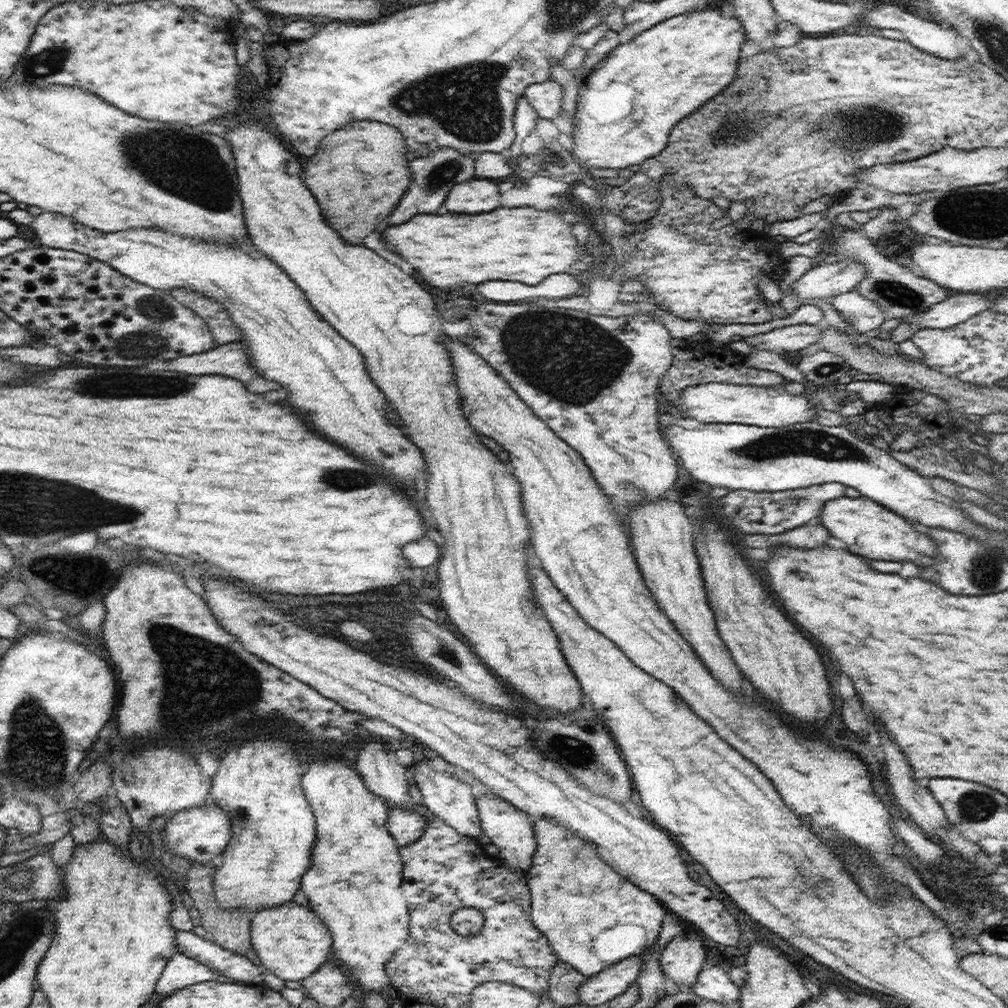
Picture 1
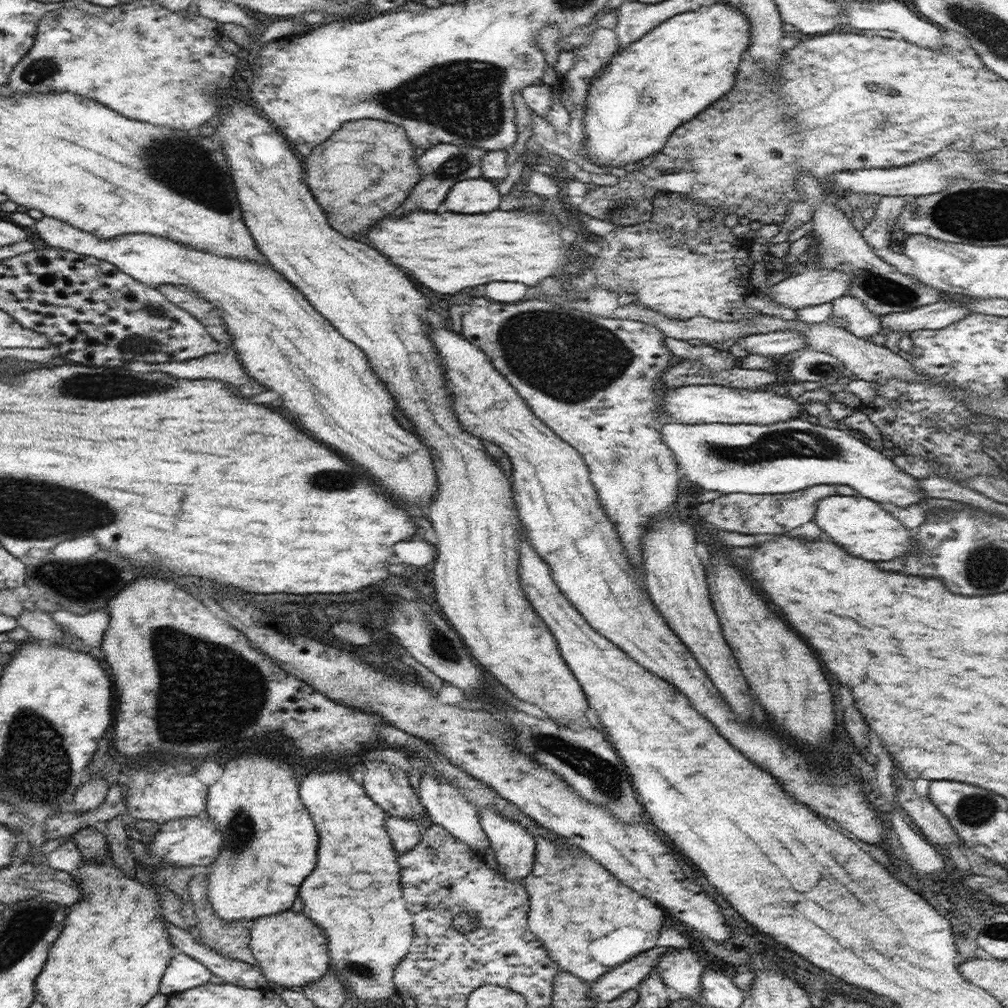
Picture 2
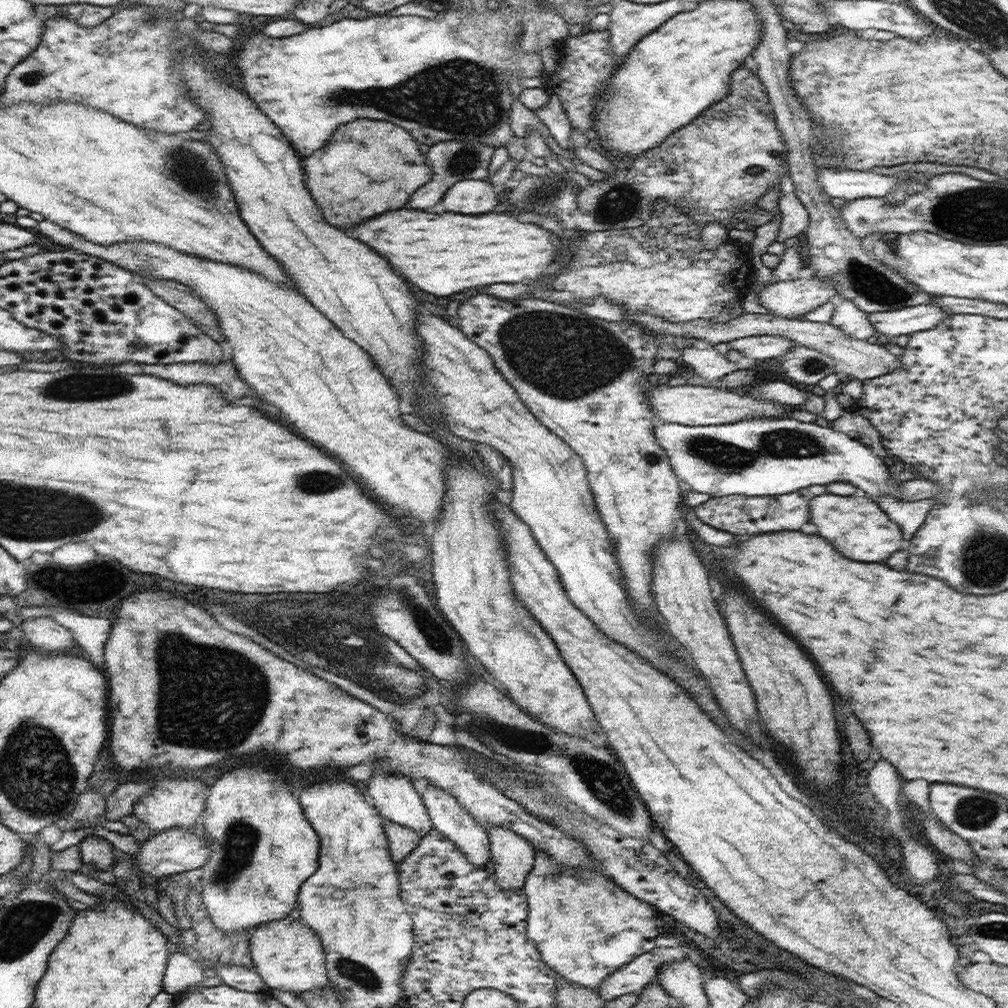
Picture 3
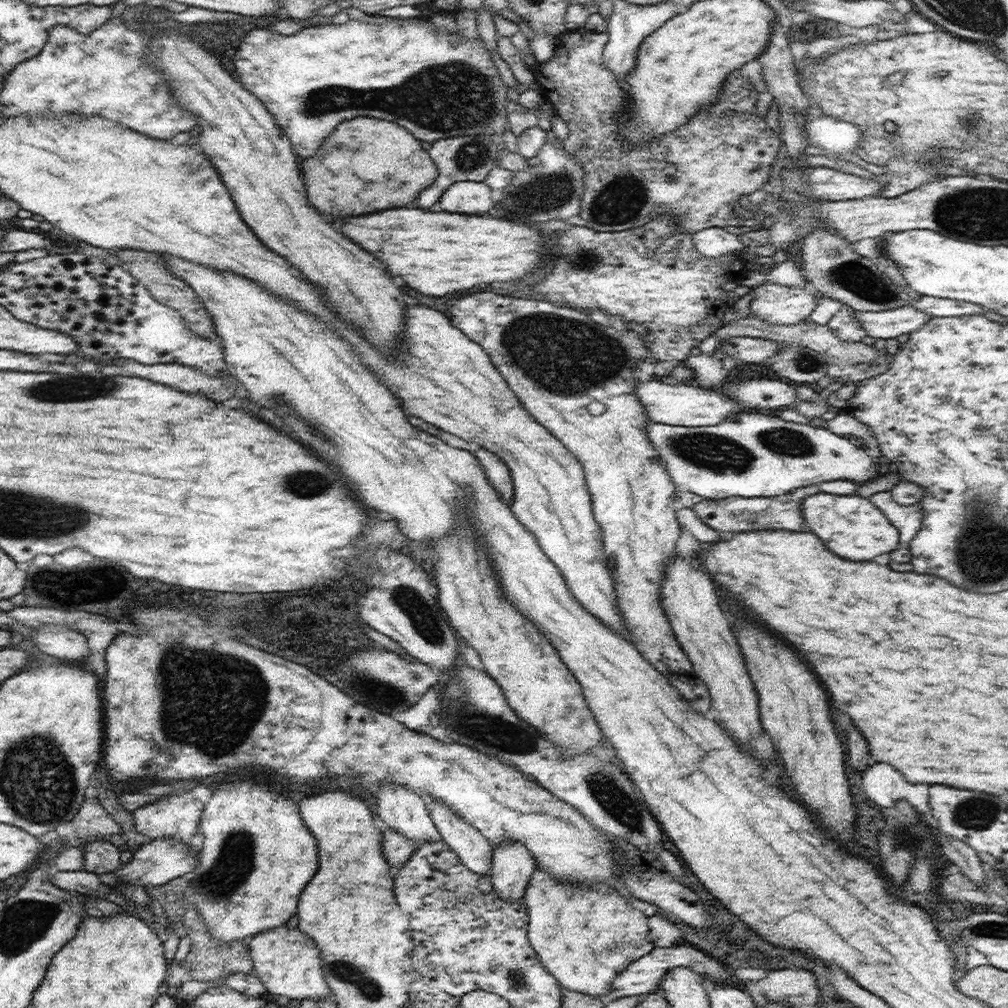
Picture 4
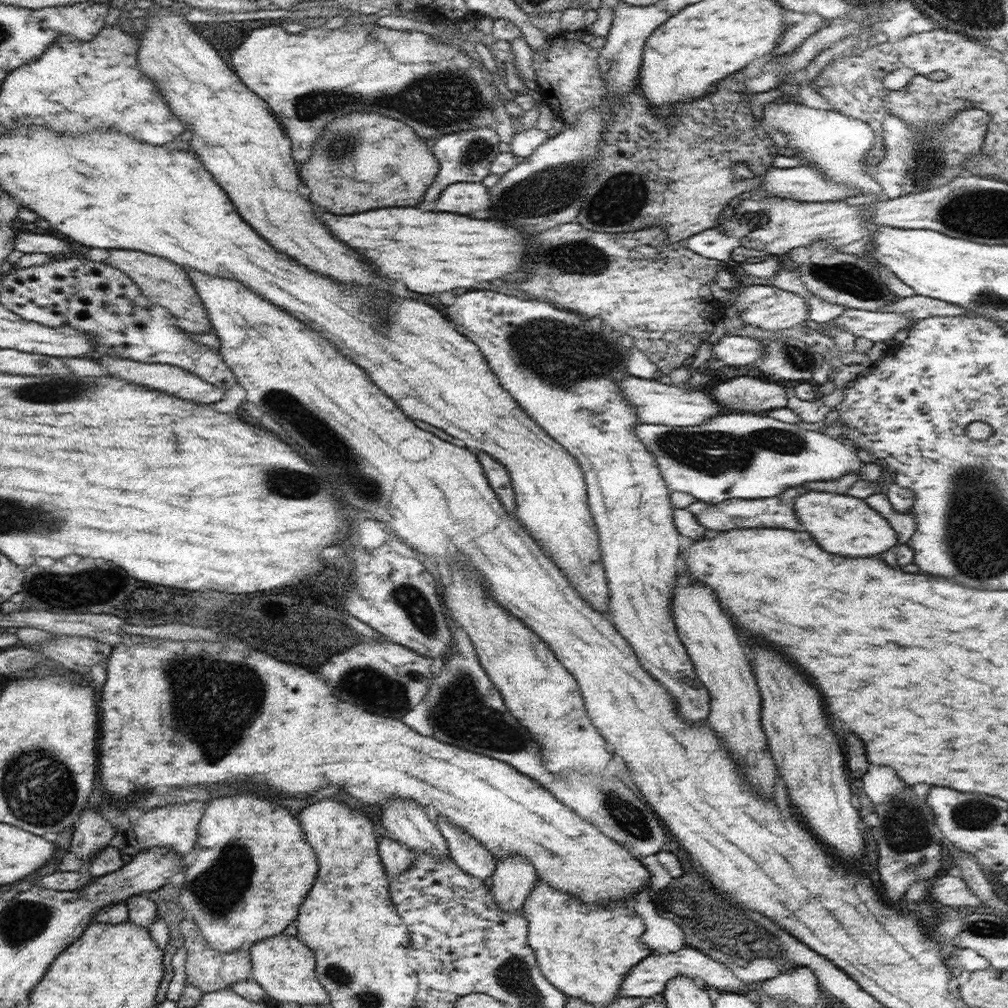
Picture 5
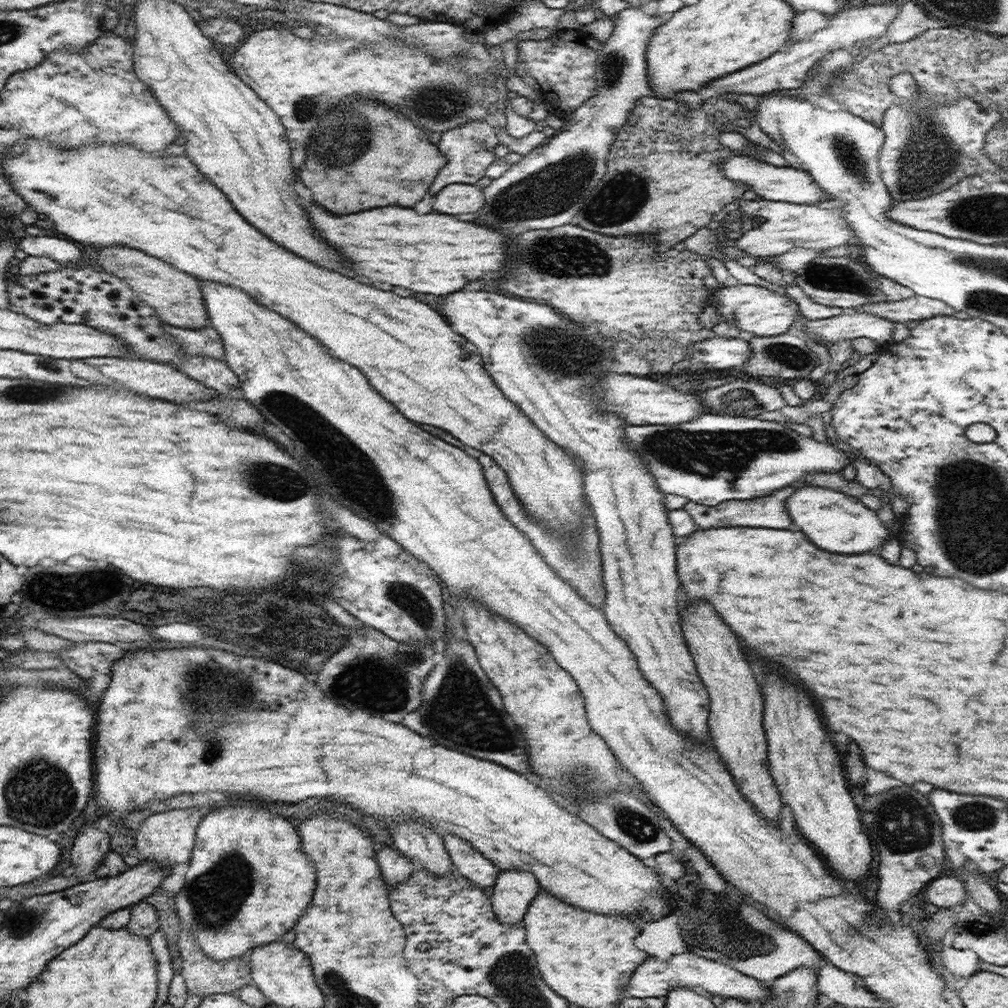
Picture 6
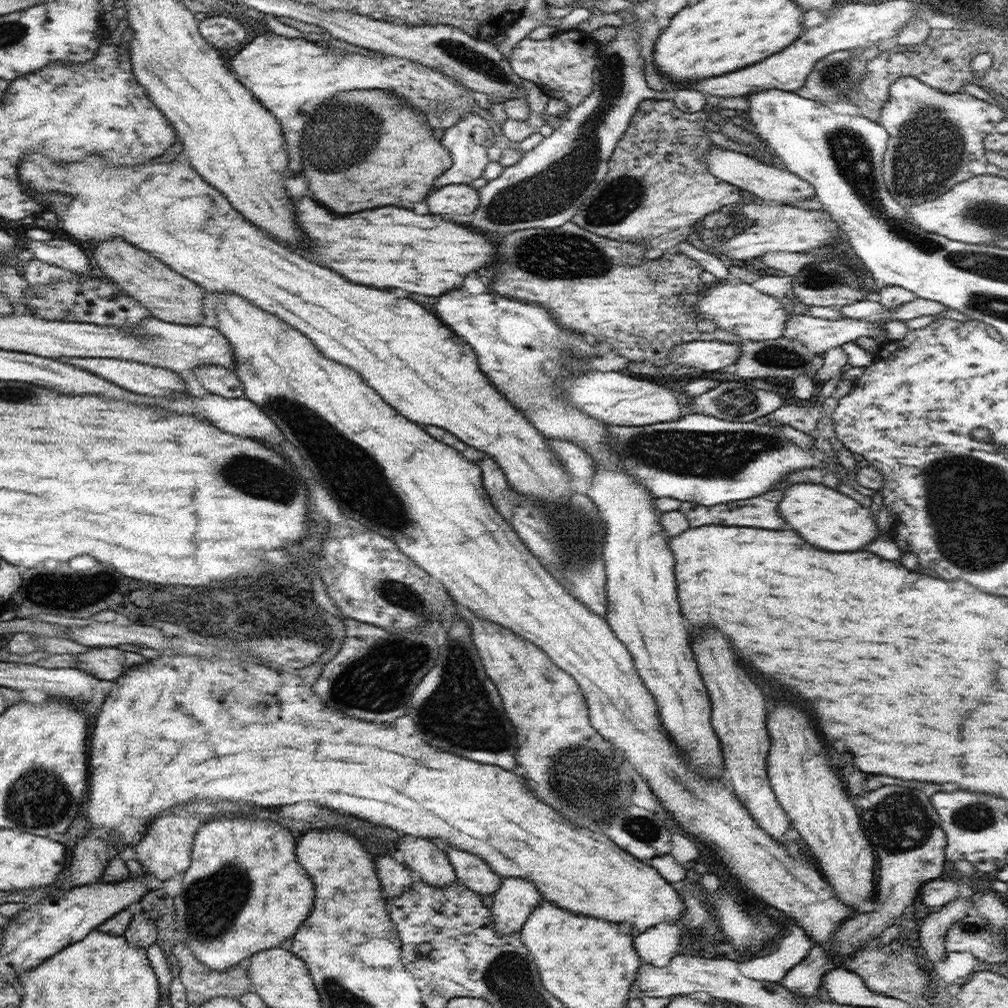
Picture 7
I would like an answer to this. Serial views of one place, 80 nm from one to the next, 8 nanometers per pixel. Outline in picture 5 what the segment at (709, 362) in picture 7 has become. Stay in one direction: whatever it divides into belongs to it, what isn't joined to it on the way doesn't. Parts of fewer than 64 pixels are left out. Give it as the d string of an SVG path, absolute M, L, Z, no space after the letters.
M724 335L712 346L711 362L718 366L731 366L737 368L750 364L756 364L763 355L765 342L750 339L748 336Z

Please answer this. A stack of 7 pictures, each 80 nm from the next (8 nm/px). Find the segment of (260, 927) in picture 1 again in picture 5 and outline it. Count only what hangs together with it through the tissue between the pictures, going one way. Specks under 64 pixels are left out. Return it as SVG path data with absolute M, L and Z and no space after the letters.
M280 933L263 938L248 946L251 956L251 976L266 991L268 998L277 1005L283 1002L302 1004L325 1004L329 1002L327 990L316 974L316 959L299 938Z

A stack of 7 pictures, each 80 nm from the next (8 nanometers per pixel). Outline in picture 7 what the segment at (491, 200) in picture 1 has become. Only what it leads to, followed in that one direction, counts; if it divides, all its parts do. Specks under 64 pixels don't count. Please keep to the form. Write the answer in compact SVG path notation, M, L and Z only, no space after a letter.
M466 184L442 186L426 200L430 214L440 214L446 220L450 214L458 214L458 216L472 214L478 202L480 202L480 194Z

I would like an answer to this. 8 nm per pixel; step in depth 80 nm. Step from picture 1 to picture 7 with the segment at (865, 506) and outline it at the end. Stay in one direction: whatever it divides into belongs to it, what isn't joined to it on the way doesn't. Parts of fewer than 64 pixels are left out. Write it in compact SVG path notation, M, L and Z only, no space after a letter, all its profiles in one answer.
M794 484L778 504L780 516L808 542L830 552L854 552L864 548L878 534L870 509L824 484Z

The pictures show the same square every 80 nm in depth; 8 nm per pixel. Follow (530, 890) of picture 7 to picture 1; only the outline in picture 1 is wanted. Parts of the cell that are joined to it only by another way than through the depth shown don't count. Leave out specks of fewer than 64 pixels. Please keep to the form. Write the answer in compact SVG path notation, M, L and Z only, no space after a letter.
M490 792L475 799L483 832L491 838L490 849L510 868L527 870L532 866L537 842L533 831L533 820L525 812L517 810L510 802Z

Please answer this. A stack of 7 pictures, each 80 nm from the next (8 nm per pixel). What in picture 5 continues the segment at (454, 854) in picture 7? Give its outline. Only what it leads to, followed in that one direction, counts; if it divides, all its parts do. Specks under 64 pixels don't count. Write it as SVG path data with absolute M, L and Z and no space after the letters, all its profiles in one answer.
M439 814L436 826L446 839L449 854L462 870L479 880L492 876L497 858L477 838Z

